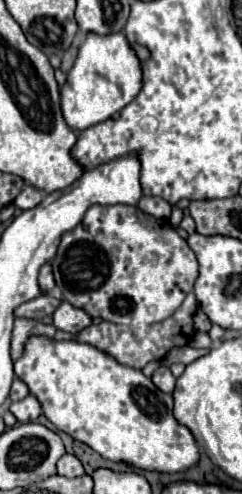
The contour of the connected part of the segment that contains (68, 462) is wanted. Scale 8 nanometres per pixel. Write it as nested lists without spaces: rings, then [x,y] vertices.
[[[64,454],[60,460],[58,460],[58,474],[60,476],[66,476],[66,478],[74,478],[74,476],[82,476],[84,474],[84,468],[80,464],[80,460],[72,454]]]

